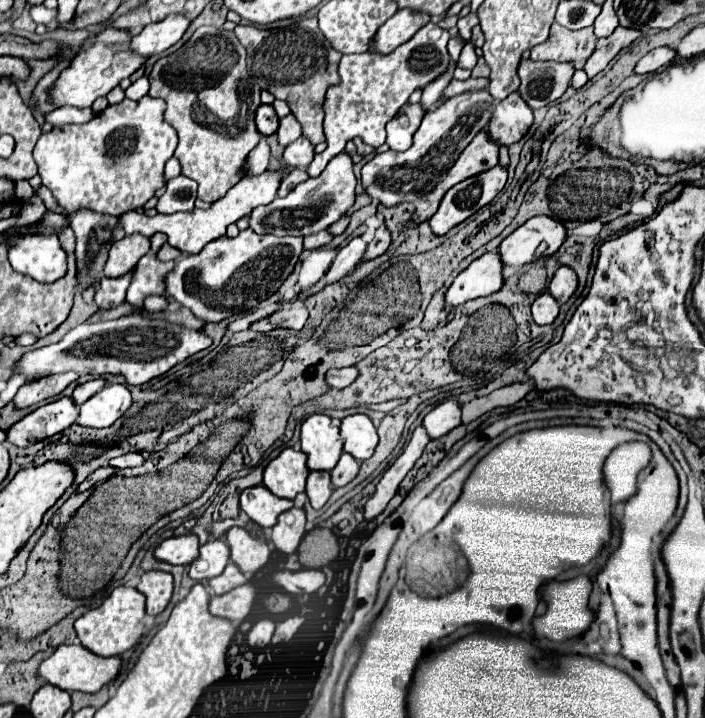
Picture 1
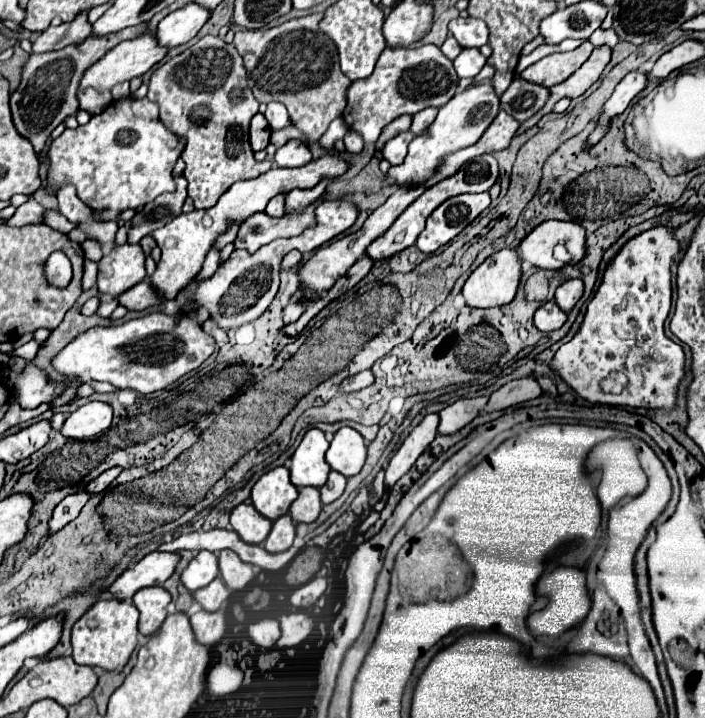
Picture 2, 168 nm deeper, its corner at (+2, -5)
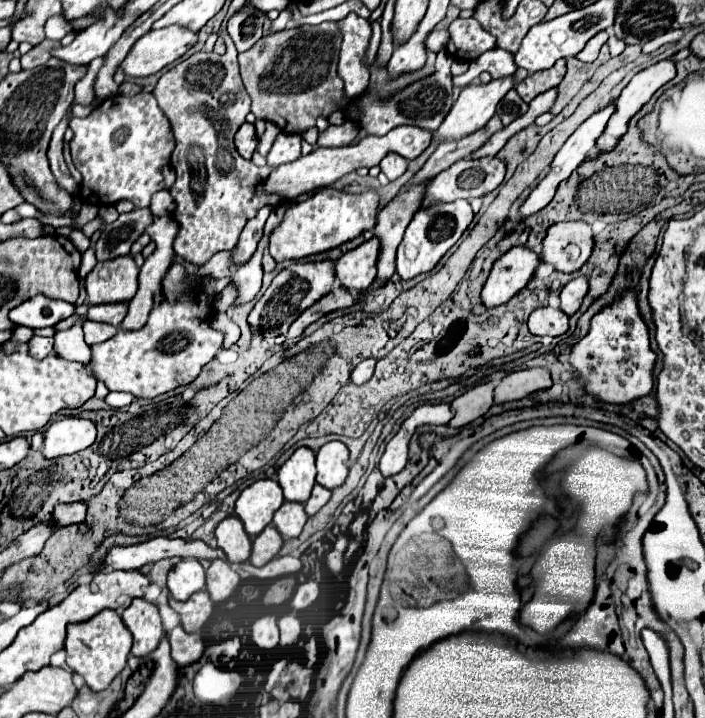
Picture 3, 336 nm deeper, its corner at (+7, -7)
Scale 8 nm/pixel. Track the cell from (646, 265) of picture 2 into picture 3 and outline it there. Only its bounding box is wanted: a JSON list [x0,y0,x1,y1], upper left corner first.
[570,287,658,405]

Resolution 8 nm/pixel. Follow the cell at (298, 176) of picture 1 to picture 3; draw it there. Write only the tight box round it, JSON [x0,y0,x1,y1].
[234,205,272,265]

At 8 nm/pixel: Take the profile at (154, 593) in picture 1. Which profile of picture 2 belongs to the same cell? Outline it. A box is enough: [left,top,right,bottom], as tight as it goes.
[133,587,171,637]

